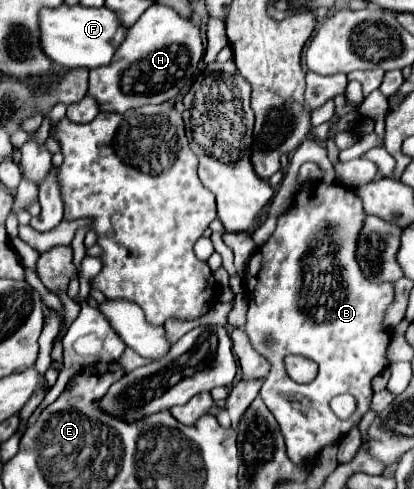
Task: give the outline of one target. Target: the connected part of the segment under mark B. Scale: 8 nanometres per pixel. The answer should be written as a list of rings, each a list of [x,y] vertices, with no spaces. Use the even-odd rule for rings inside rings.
[[[322,180],[306,182],[296,192],[294,204],[288,208],[288,212],[280,216],[274,234],[248,260],[246,292],[250,308],[244,332],[254,350],[260,352],[270,362],[270,374],[262,384],[260,398],[280,424],[280,430],[290,452],[290,460],[294,460],[294,464],[314,460],[324,446],[344,438],[346,432],[360,422],[360,418],[370,408],[372,378],[378,376],[390,364],[386,354],[390,334],[382,326],[382,320],[386,308],[394,302],[394,284],[392,282],[374,284],[360,270],[360,264],[356,260],[356,244],[358,234],[364,226],[364,218],[366,212],[354,188],[348,188],[340,182],[332,184],[326,184]],[[290,354],[308,356],[310,360],[318,362],[320,372],[316,380],[312,380],[310,384],[296,384],[288,376],[284,366],[284,358]],[[338,394],[352,394],[358,402],[356,412],[348,420],[340,420],[330,408],[330,400]]]

